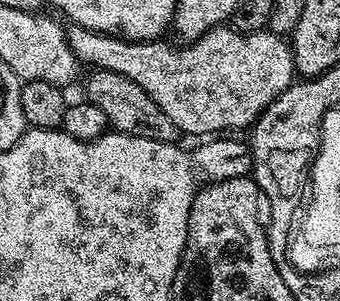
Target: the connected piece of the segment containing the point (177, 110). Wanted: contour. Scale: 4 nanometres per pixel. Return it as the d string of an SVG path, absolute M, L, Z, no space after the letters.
M74 24L66 27L67 43L69 48L74 52L76 58L80 63L86 67L97 70L108 70L109 72L117 72L121 76L125 76L129 80L133 80L137 84L141 84L141 88L145 88L145 92L149 92L149 96L153 96L153 100L157 104L161 104L161 109L164 110L165 116L169 116L169 120L173 120L173 124L177 124L180 135L187 136L187 134L207 134L203 136L219 136L224 132L237 132L242 126L245 128L254 124L267 106L273 104L275 100L283 92L285 92L292 83L296 81L297 71L295 68L295 57L291 51L290 41L286 37L278 34L272 34L266 29L257 31L253 34L242 34L241 31L232 29L230 25L224 24L222 26L214 26L209 32L205 32L200 36L196 42L190 44L178 44L179 46L170 46L167 40L156 40L153 42L129 42L125 38L120 38L114 34L98 34L84 26L76 26Z

